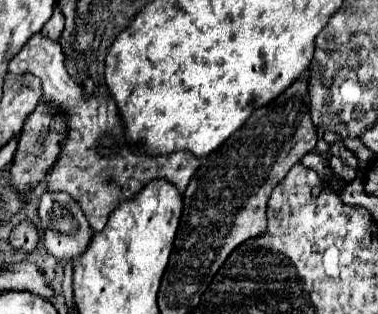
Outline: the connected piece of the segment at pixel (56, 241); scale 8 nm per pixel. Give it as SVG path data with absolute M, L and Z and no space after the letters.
M44 193L40 199L38 215L44 231L44 247L50 255L62 261L74 261L84 253L84 247L88 247L90 243L92 229L88 227L88 221L80 211L80 205L68 193Z

